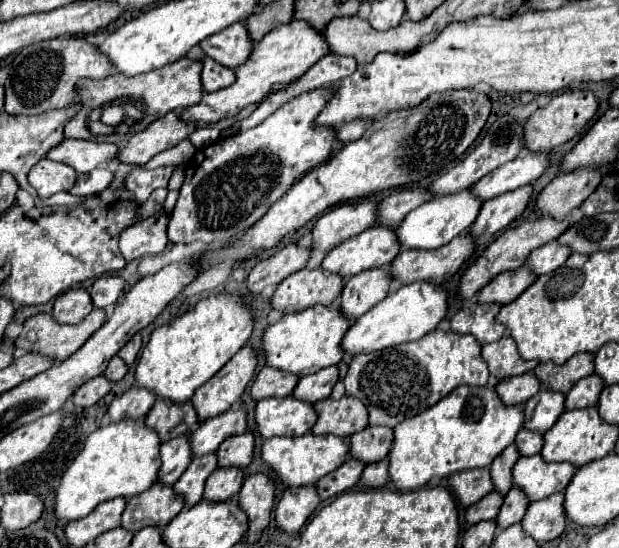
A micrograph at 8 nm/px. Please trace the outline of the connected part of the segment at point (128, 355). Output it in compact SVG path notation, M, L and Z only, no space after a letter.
M136 333L136 335L134 335L134 337L120 349L118 357L122 357L128 365L132 365L132 363L136 361L136 357L138 357L140 347L142 347L142 339L140 339L140 333Z

